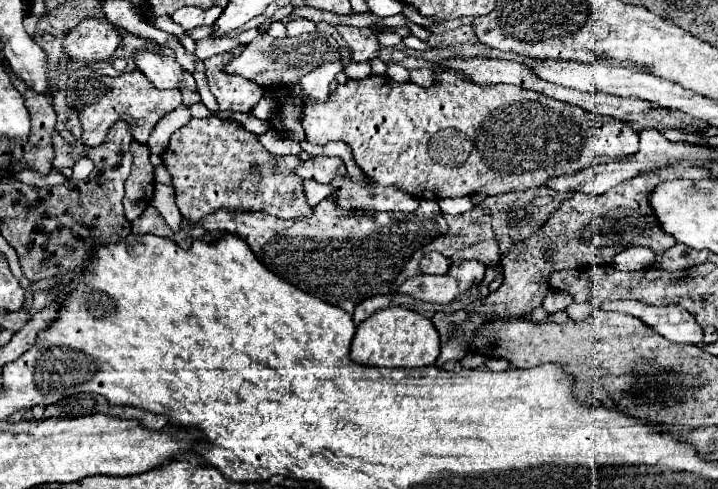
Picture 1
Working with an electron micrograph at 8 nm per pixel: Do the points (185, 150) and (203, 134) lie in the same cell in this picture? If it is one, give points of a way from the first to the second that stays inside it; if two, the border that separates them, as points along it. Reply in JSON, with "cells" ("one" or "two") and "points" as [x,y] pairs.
{"cells":"one","points":[[190,136]]}

